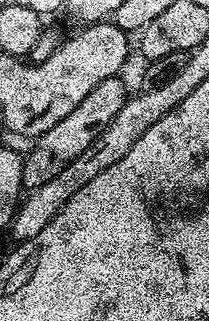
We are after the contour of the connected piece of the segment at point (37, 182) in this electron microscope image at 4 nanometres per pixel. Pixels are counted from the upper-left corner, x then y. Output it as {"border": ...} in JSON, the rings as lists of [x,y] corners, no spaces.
{"border":[[[115,75],[107,78],[107,82],[99,82],[99,86],[95,86],[95,90],[91,90],[91,94],[87,94],[87,98],[83,98],[83,102],[79,102],[79,106],[75,106],[75,110],[71,110],[67,118],[63,118],[63,122],[55,122],[51,130],[36,137],[34,144],[37,145],[30,150],[29,156],[27,152],[21,165],[21,182],[26,189],[32,190],[43,186],[43,182],[51,182],[51,178],[55,178],[55,174],[59,174],[63,166],[75,162],[75,158],[79,158],[83,150],[91,147],[95,138],[99,138],[99,134],[103,134],[103,130],[107,130],[111,122],[115,122],[115,114],[123,110],[125,101],[131,95],[130,89],[125,89],[121,79],[120,75]]]}

